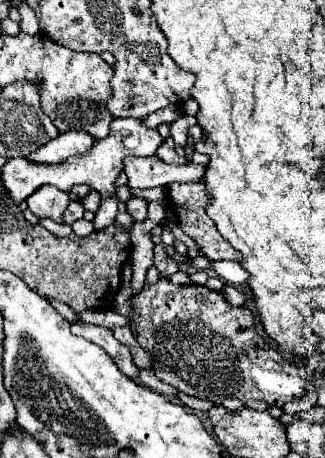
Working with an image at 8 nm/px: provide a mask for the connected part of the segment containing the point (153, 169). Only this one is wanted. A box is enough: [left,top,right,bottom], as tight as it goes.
[125,156,207,188]

